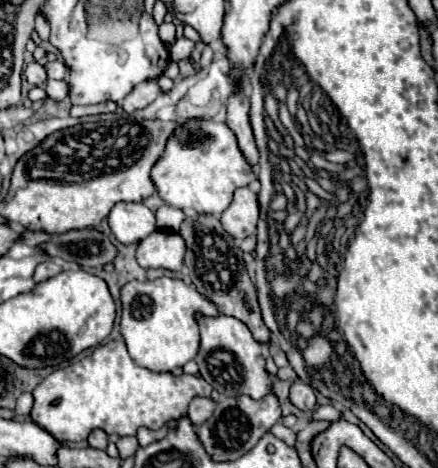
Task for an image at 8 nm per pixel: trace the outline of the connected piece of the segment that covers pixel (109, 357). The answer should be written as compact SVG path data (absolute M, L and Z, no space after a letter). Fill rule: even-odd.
M109 341L105 345L99 345L89 353L87 357L53 371L49 377L45 377L33 391L33 409L31 419L47 429L53 437L57 437L63 443L69 441L85 441L87 435L93 429L103 429L107 435L137 435L141 427L147 427L151 431L161 429L169 419L179 419L181 415L187 415L187 407L191 399L195 397L209 397L211 395L209 383L205 383L203 377L197 375L173 375L173 373L153 373L145 367L139 367L129 357L129 351L123 341ZM53 399L59 399L57 405L51 405Z

